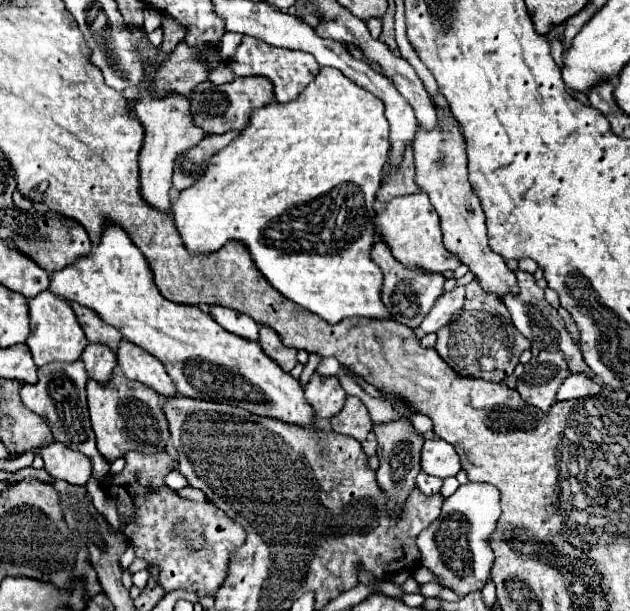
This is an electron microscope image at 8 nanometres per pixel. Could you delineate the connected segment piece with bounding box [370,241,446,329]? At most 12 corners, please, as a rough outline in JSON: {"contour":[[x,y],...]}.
{"contour":[[378,241],[382,303],[416,329],[442,295],[444,277],[408,269]]}

